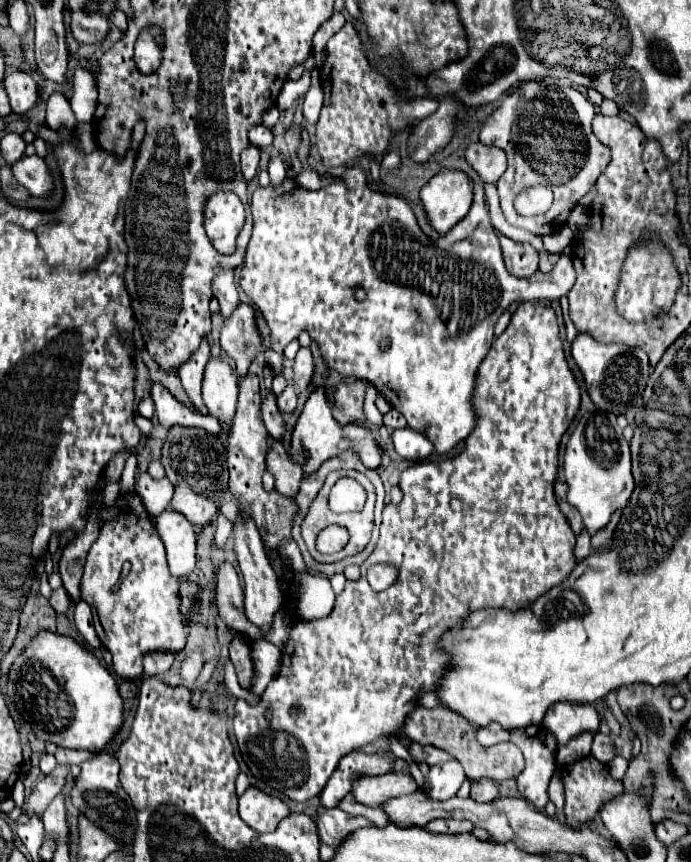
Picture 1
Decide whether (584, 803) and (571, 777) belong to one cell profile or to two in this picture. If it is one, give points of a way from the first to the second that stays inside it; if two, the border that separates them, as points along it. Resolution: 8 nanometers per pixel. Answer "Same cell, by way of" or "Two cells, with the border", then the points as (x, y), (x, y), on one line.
Same cell, by way of (573, 786)

